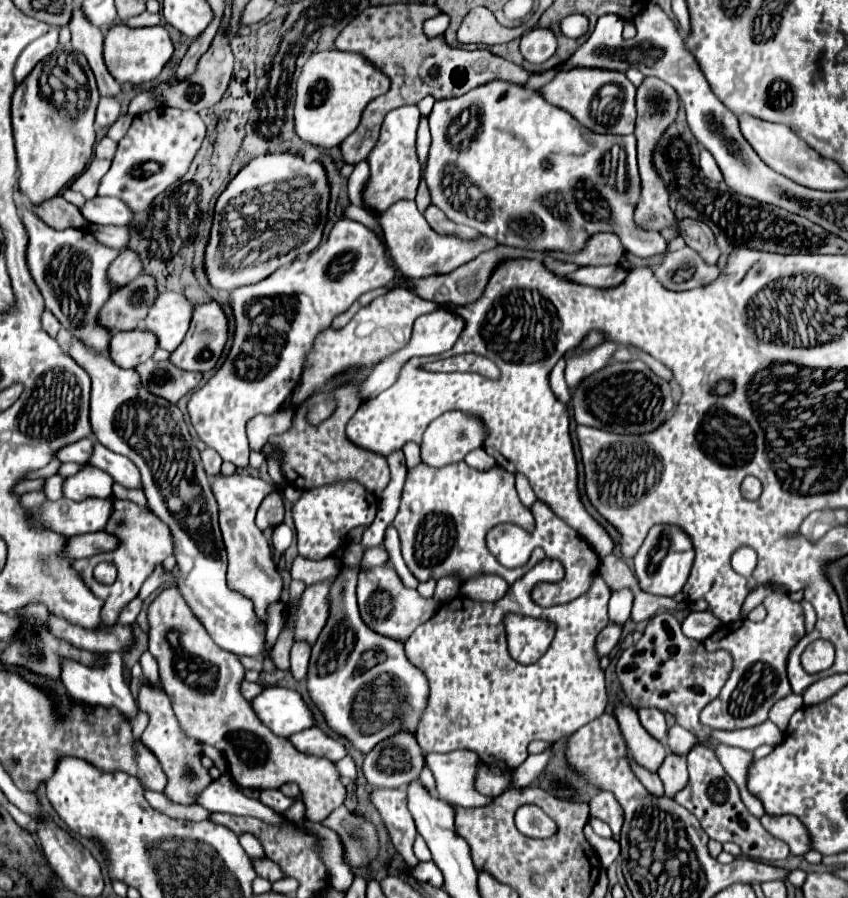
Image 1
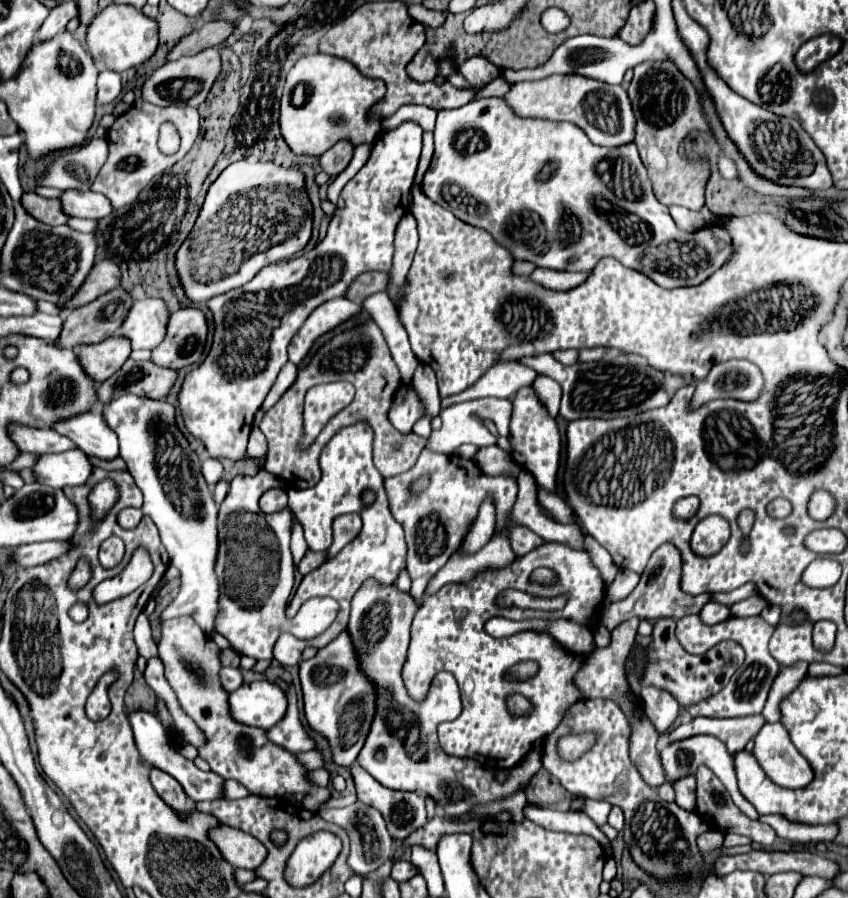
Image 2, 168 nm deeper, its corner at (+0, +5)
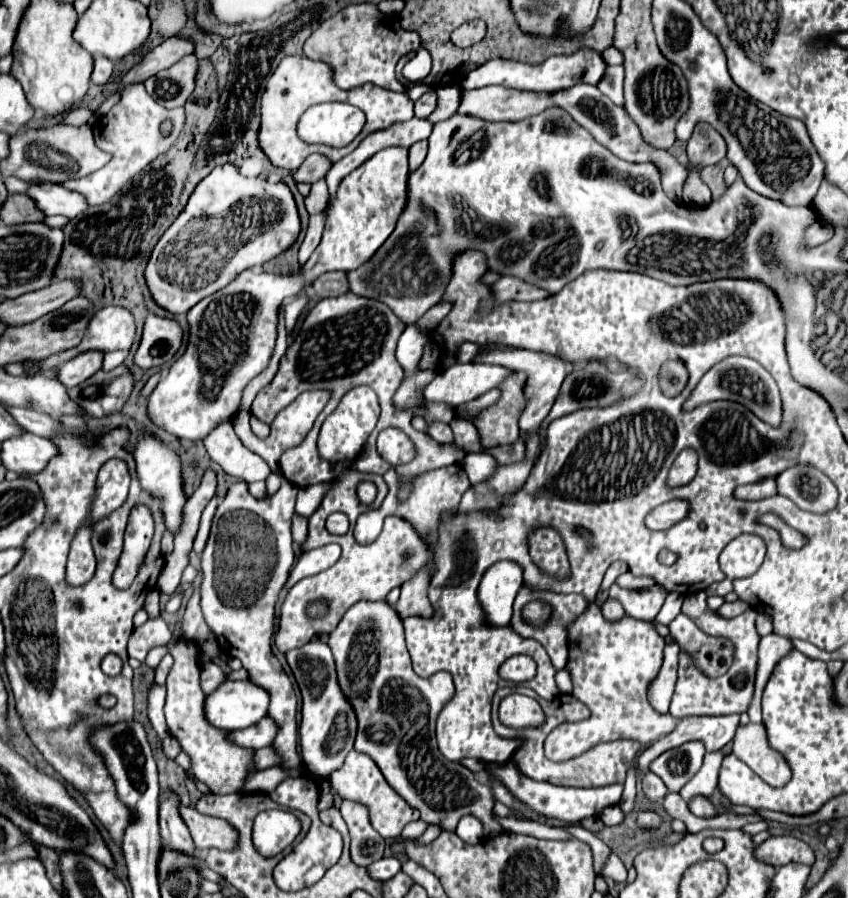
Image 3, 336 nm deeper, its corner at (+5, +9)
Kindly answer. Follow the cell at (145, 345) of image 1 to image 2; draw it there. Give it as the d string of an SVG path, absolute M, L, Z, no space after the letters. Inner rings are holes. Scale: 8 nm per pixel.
M113 335L103 343L83 345L77 351L77 357L83 369L87 369L87 375L93 381L103 383L105 379L109 379L113 373L121 369L125 359L129 359L129 353L131 353L129 341L119 335Z

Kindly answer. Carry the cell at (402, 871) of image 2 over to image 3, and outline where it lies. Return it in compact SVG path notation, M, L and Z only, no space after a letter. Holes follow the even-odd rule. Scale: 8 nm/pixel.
M382 857L380 861L374 861L374 865L370 865L368 869L370 877L378 877L378 881L388 881L402 869L402 863L396 857Z

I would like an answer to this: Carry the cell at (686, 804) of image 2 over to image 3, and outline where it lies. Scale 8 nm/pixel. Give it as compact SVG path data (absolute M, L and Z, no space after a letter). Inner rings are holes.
M696 795L688 801L688 809L696 815L696 817L714 817L716 813L716 805L704 797L704 795Z

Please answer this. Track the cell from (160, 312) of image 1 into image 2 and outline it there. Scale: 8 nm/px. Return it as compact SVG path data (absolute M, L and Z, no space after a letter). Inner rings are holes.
M135 301L121 325L121 335L131 341L131 349L153 349L165 337L169 313L163 301Z

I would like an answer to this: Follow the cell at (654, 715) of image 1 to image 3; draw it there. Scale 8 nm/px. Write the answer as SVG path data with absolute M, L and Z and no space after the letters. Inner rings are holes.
M668 643L664 649L664 661L658 675L648 685L648 699L654 711L668 713L668 705L676 685L676 669L678 669L678 645Z

